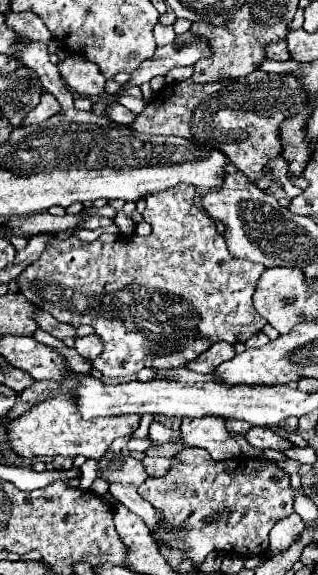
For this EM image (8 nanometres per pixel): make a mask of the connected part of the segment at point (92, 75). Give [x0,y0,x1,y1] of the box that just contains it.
[58,55,106,97]

